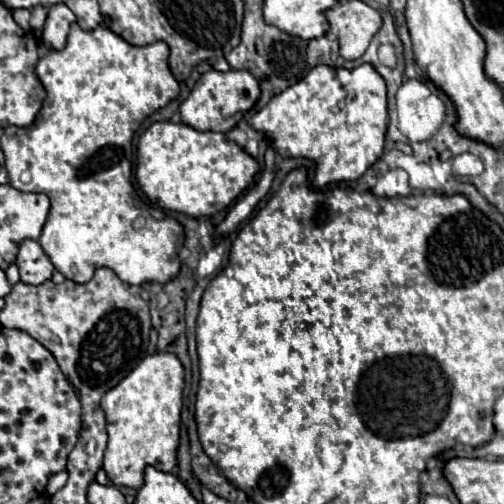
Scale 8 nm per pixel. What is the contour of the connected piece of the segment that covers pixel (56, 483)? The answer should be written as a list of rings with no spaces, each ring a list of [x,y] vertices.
[[[66,470],[50,477],[46,487],[46,493],[53,495],[58,489],[61,489],[66,484],[67,479],[68,473]]]

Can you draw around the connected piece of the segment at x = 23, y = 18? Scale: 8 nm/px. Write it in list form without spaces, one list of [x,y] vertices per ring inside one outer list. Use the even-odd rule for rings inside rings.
[[[14,9],[12,17],[24,31],[30,31],[30,11],[28,9]]]

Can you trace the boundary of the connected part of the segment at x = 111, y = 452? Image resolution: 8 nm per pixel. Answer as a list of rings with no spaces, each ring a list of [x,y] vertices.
[[[158,351],[142,359],[116,387],[106,391],[102,397],[102,409],[106,413],[108,445],[102,467],[112,485],[140,489],[146,465],[152,465],[158,471],[170,471],[176,467],[182,387],[184,367],[178,357],[174,357],[174,353]]]

